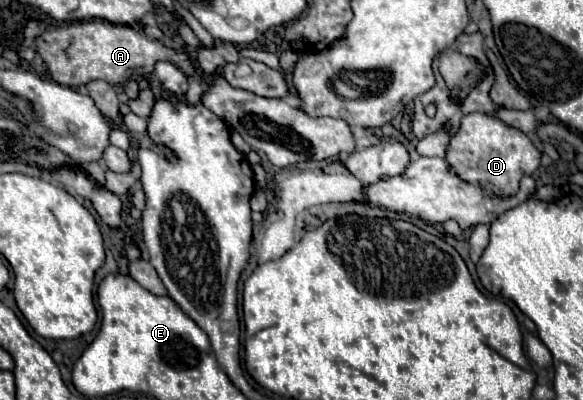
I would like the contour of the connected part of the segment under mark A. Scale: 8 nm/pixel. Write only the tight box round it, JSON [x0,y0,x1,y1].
[36,20,196,88]

